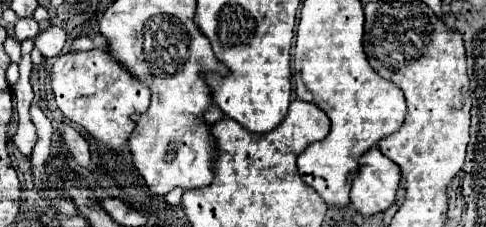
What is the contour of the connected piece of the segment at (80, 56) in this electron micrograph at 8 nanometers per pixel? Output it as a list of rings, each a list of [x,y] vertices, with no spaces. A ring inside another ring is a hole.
[[[91,49],[91,51],[69,51],[67,55],[59,55],[53,69],[51,69],[51,85],[53,95],[57,101],[57,107],[63,111],[67,119],[81,125],[97,143],[101,143],[107,149],[123,149],[129,143],[131,133],[135,131],[135,121],[129,119],[131,113],[143,113],[149,107],[149,95],[151,91],[135,81],[117,61],[111,61],[105,49]]]

